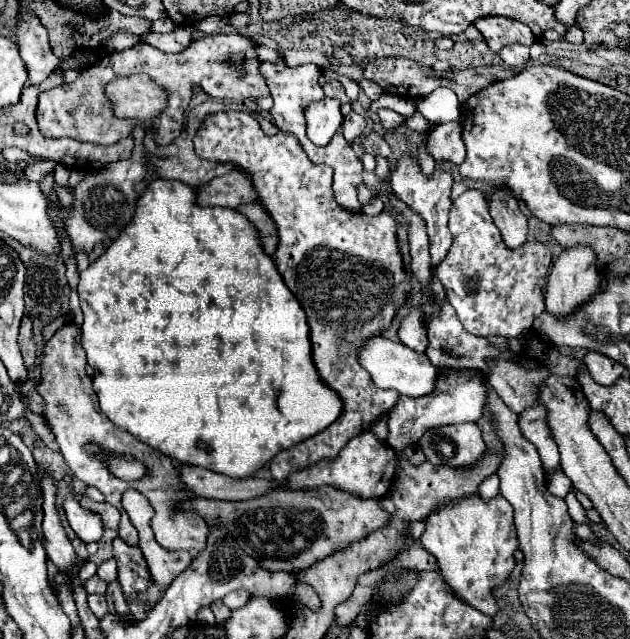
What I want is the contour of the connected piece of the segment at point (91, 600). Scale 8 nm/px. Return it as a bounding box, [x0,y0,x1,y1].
[87,594,108,619]

